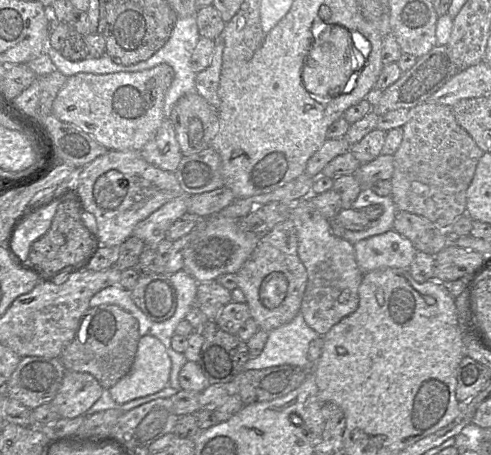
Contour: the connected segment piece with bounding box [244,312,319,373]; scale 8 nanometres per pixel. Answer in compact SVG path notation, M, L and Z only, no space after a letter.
M299 312L289 323L268 333L262 352L257 357L250 358L245 363L244 370L294 365L311 368L313 373L314 365L308 359L308 349L310 342L318 337L319 334L306 324Z

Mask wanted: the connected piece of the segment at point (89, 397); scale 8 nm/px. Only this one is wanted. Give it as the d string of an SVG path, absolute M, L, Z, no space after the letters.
M65 370L61 386L50 402L61 418L84 414L102 395L104 388L89 373Z

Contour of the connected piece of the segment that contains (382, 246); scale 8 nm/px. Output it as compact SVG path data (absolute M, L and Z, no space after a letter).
M393 229L358 241L353 246L362 274L383 268L408 269L417 252L409 239Z

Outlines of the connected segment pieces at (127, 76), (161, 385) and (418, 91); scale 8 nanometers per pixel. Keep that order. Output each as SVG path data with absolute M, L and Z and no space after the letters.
M168 64L138 72L77 73L67 77L52 103L52 114L72 124L108 150L140 151L154 138L164 115L165 94L174 78Z
M141 336L131 370L109 389L110 395L123 404L171 387L171 367L164 344L154 336Z
M448 44L435 45L425 55L418 57L415 64L403 72L396 82L382 91L373 104L372 110L378 115L383 115L399 108L411 109L425 102L459 71L460 68L454 61Z

